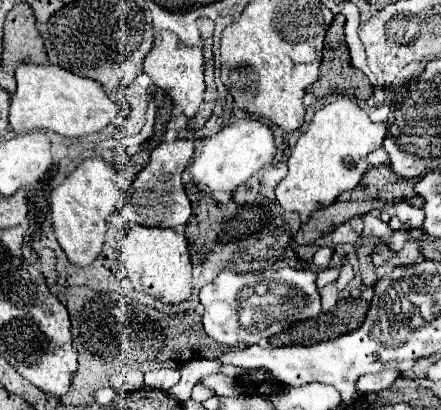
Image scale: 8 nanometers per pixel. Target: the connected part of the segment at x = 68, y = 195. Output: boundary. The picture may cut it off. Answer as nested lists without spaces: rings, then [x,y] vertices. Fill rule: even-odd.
[[[92,157],[82,161],[64,181],[56,191],[50,195],[50,211],[52,211],[52,225],[54,225],[54,235],[64,249],[66,257],[74,265],[90,265],[102,251],[104,237],[106,237],[106,227],[110,232],[110,241],[114,243],[118,259],[118,247],[120,241],[124,239],[126,231],[134,227],[134,219],[130,219],[128,213],[128,193],[120,191],[120,187],[114,183],[116,169],[108,161],[100,157]]]

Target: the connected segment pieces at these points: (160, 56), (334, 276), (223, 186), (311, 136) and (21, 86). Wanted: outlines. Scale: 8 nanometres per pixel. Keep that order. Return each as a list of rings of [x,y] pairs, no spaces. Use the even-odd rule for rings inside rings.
[[[158,31],[156,33],[154,47],[146,55],[146,61],[144,61],[146,67],[144,69],[150,75],[150,79],[172,97],[172,101],[178,107],[200,107],[202,97],[204,97],[204,89],[206,89],[206,85],[204,85],[204,57],[202,57],[202,49],[200,47],[188,47],[188,45],[184,45],[178,39],[178,35],[174,39],[170,33],[172,31]]]
[[[326,268],[317,274],[316,284],[318,288],[322,288],[329,283],[334,283],[338,280],[340,274],[339,268]]]
[[[240,119],[202,141],[202,147],[196,153],[190,171],[196,177],[196,181],[208,185],[210,191],[232,193],[258,169],[272,163],[274,155],[276,155],[276,145],[270,127],[258,119]]]
[[[340,97],[334,103],[320,107],[288,157],[288,175],[276,187],[278,203],[286,211],[304,215],[328,207],[342,191],[350,191],[358,185],[366,173],[362,157],[378,149],[384,135],[386,127],[372,123],[370,117],[348,97]]]
[[[22,63],[16,69],[18,89],[10,99],[10,125],[16,133],[30,133],[30,131],[54,131],[64,137],[82,137],[94,131],[104,129],[112,123],[120,107],[114,103],[108,93],[100,87],[100,83],[64,71],[58,65],[46,63]]]

